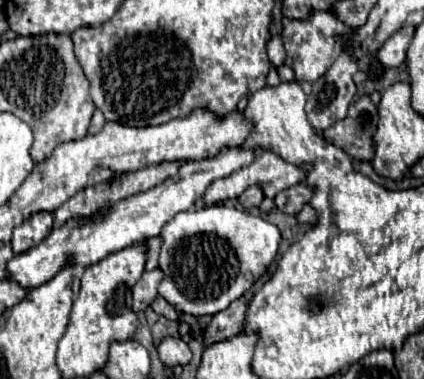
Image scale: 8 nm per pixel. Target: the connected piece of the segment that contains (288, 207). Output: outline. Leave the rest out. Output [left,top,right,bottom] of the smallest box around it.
[274,183,312,215]

